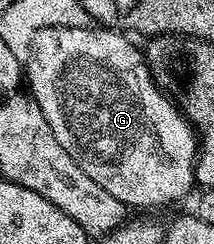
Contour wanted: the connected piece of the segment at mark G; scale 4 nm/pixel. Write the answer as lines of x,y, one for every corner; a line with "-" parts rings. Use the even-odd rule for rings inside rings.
49,27
36,33
35,40
31,42
31,52
25,58
25,81
29,86
29,92
34,97
35,102
41,107
41,115
45,115
45,123
49,123
49,131
57,135
57,143
69,151
69,155
113,199
117,199
122,205
139,209
151,209
154,205
171,205
174,201
179,201
191,188
196,188
195,180
195,159
197,156
197,134
190,121
183,115
183,110
176,102
172,101
162,89
151,78
151,72
147,66
147,59
142,48
139,49
131,41
130,36
122,32
105,29
102,27

